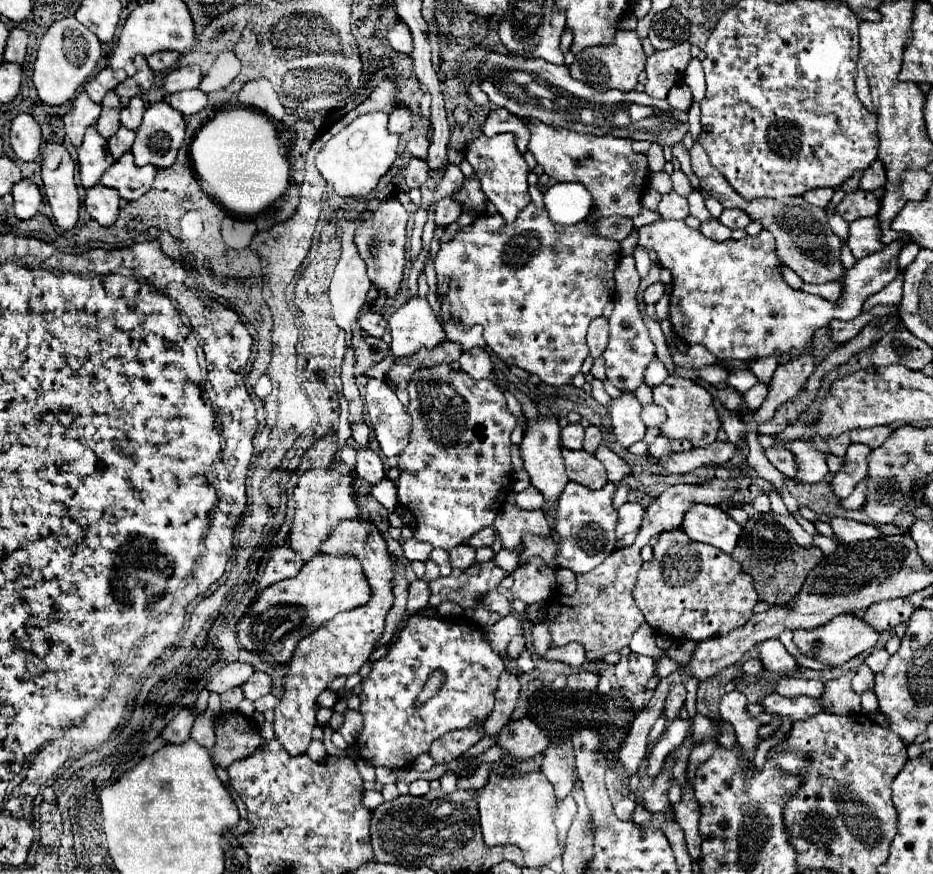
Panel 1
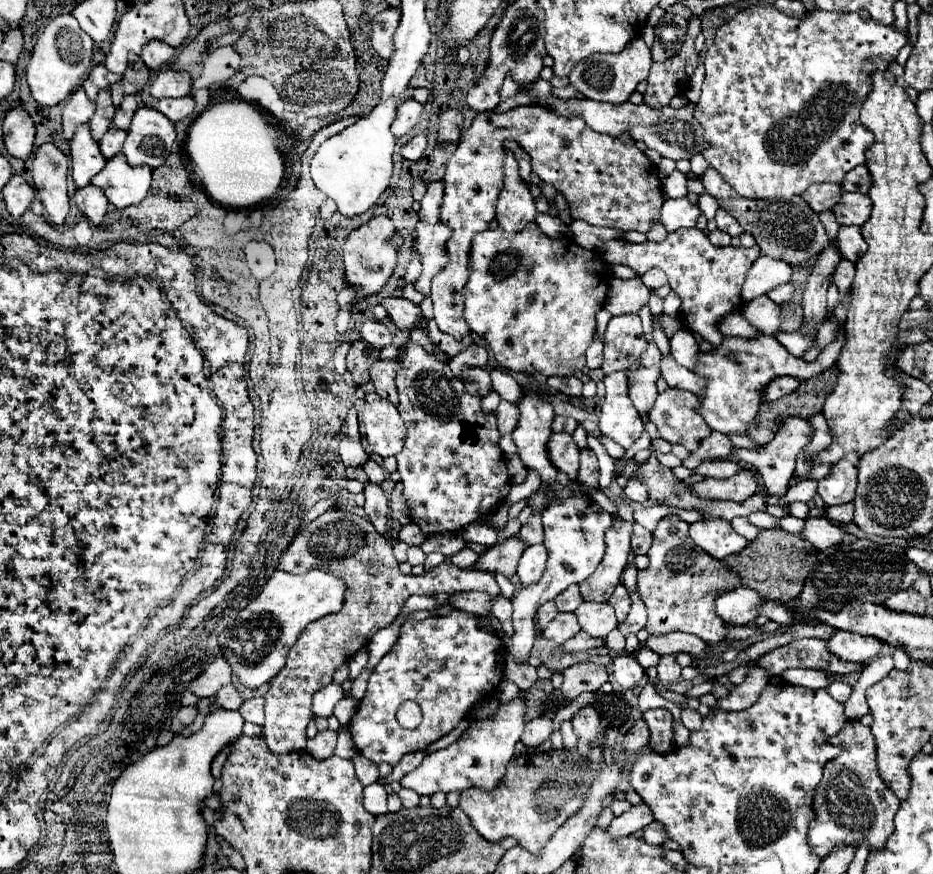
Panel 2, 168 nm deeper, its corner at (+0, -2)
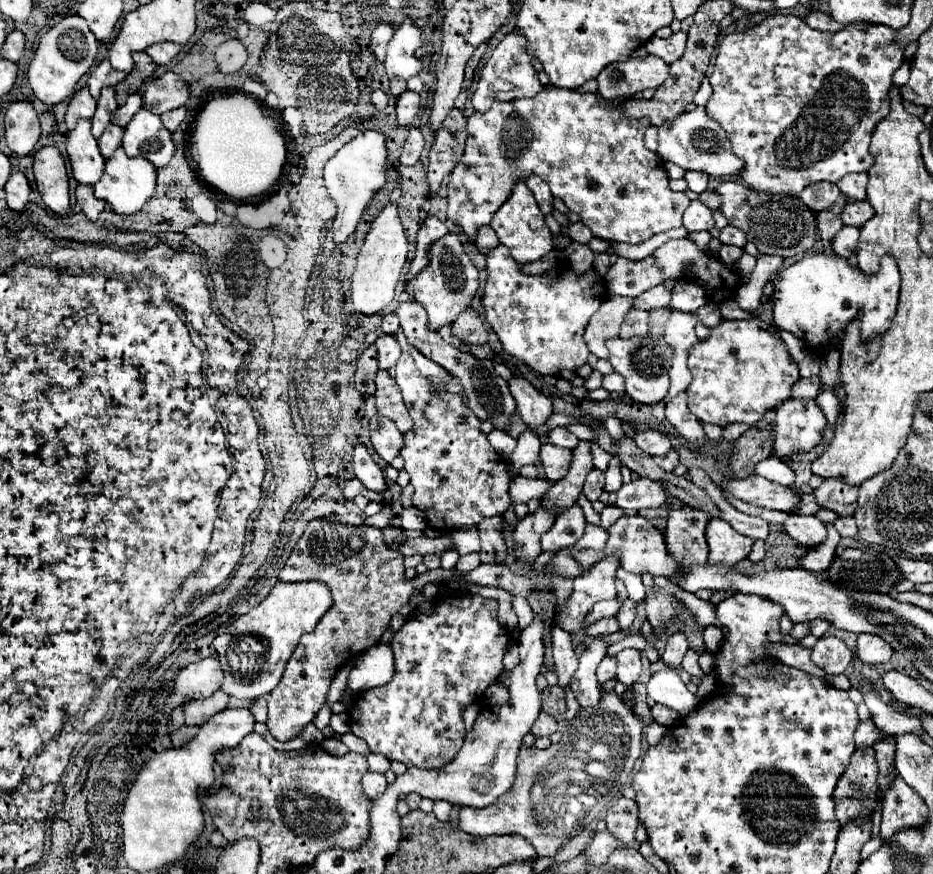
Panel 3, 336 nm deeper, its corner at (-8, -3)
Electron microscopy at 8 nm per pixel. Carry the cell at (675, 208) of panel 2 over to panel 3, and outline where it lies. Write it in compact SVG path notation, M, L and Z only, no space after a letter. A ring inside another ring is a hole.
M699 199L691 201L687 211L683 213L683 227L693 233L693 231L711 231L715 227L715 221L711 217L711 209L703 205Z

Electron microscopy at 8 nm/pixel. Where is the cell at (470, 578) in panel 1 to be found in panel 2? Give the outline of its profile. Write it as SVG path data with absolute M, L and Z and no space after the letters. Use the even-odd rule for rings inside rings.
M519 536L499 540L495 546L487 548L475 568L487 570L487 572L503 572L507 578L511 578L517 572L517 562L525 550L525 544Z

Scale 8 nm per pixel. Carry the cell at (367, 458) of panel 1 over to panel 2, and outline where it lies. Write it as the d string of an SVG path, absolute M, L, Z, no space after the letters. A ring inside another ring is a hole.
M369 482L365 488L365 514L369 518L369 522L375 526L375 530L379 534L385 534L387 530L387 522L389 522L389 506L387 506L387 496L383 494L381 486Z

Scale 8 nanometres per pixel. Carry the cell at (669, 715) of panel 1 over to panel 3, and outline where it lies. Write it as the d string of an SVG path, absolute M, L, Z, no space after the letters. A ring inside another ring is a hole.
M673 633L667 641L667 647L665 647L661 659L669 669L681 669L681 663L683 663L683 657L685 657L687 649L689 649L689 645L687 645L685 635L683 633Z

